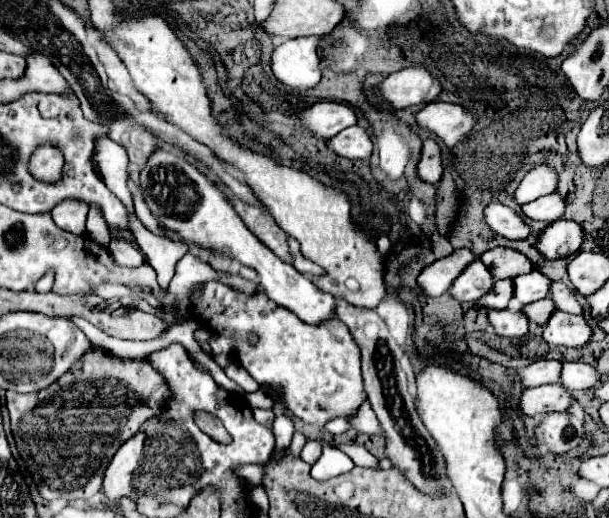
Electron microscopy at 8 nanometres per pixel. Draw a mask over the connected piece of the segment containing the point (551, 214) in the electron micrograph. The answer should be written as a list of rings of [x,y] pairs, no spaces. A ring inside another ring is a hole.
[[[554,192],[550,196],[542,196],[542,198],[522,206],[522,212],[526,218],[546,220],[546,222],[554,222],[554,220],[562,218],[564,210],[566,210],[566,198],[560,196],[560,192]]]

